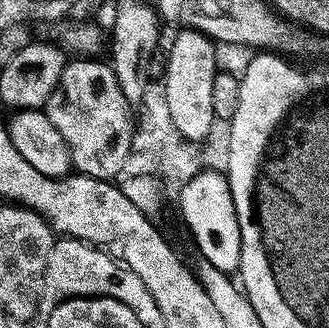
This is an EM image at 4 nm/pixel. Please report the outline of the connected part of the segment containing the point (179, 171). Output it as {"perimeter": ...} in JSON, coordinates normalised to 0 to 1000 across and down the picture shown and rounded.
{"perimeter":[[[495,247],[447,250],[441,271],[432,274],[429,335],[435,363],[426,360],[422,384],[413,390],[398,476],[380,491],[371,543],[392,549],[410,540],[474,537],[495,555],[505,591],[517,604],[523,598],[526,607],[538,607],[562,570],[614,524],[611,466],[587,439],[596,433],[574,427],[538,396]]]}

